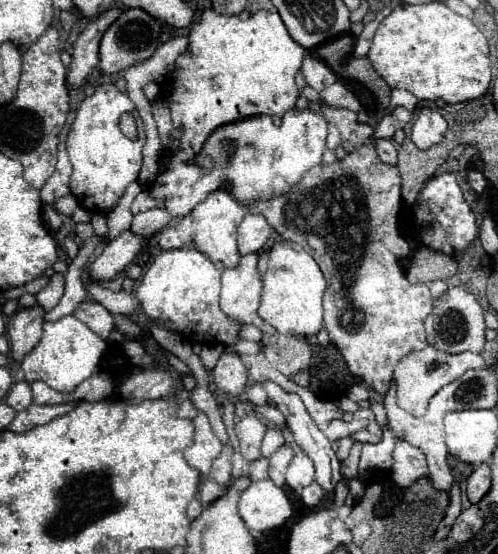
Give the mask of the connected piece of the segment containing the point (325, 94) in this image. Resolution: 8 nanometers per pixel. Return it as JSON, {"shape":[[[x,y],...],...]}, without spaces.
{"shape":[[[336,82],[320,92],[320,98],[324,102],[330,102],[332,106],[344,106],[344,108],[358,108],[358,100],[346,90],[344,84]]]}

